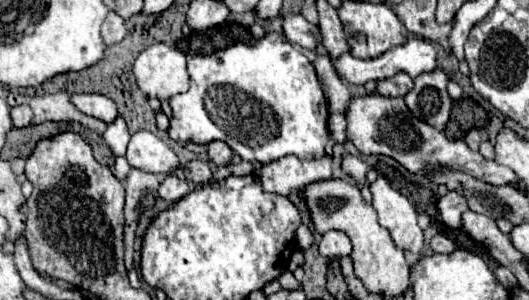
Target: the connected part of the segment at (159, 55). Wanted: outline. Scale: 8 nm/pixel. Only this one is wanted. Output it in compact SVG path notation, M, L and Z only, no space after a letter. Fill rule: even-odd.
M164 42L148 46L134 62L134 76L146 96L168 100L188 88L186 56Z

